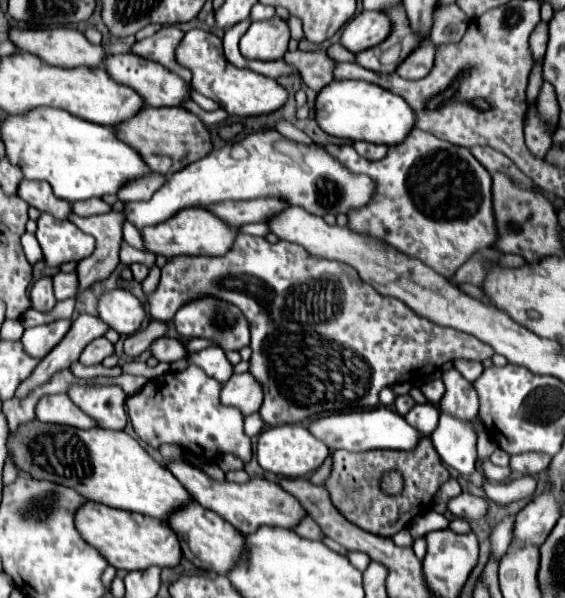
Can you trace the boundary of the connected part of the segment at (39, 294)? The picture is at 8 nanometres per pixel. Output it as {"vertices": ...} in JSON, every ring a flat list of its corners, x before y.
{"vertices":[[42,276,40,280,36,280,32,284,30,298,32,298,34,310,50,312,56,306,56,298,54,298,54,292,52,292,52,278,50,276]]}

